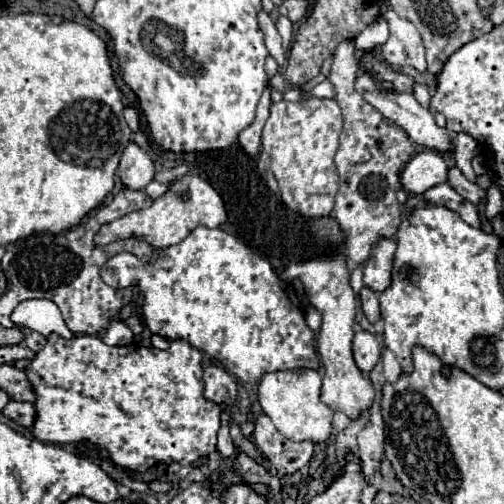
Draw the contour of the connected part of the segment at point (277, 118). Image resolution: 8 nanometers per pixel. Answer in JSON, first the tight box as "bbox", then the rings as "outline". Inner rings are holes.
{"bbox":[261,98,341,218],"outline":[[[309,98],[299,102],[281,100],[271,104],[261,144],[271,156],[271,170],[279,182],[281,200],[287,208],[313,218],[331,214],[339,180],[333,156],[339,146],[341,126],[341,108],[331,98]]]}

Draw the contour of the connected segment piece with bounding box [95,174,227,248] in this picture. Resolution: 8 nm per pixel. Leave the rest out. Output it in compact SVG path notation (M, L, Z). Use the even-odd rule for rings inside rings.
M183 176L181 180L177 180L173 184L173 188L161 196L159 200L155 200L149 208L139 210L139 212L131 212L123 218L117 218L105 226L101 226L101 230L95 234L95 242L99 246L107 246L115 240L121 238L143 238L145 242L149 242L153 248L165 248L165 246L173 246L179 244L185 236L191 234L191 230L195 230L199 224L207 226L207 228L217 228L227 220L227 212L225 212L225 204L221 200L221 196L213 190L211 184L207 184L203 178L199 176ZM187 190L189 192L189 200L181 200L179 192Z

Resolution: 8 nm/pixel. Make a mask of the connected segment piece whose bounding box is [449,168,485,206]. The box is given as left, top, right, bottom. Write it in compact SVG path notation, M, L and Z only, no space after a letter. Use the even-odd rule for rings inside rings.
M451 168L451 170L449 170L449 184L451 184L465 200L469 200L473 206L477 206L477 204L481 202L481 198L485 196L485 190L479 188L477 184L469 182L469 180L461 174L459 168Z

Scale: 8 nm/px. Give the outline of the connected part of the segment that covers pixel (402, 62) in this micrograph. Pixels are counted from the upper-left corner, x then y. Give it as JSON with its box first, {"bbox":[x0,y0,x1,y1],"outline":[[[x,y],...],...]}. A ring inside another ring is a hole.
{"bbox":[381,10,427,72],"outline":[[[389,10],[385,14],[387,22],[389,22],[389,40],[381,46],[381,56],[387,64],[391,66],[413,66],[419,72],[427,70],[427,62],[425,62],[425,46],[421,42],[421,36],[417,32],[417,28],[397,16],[393,10]]]}

